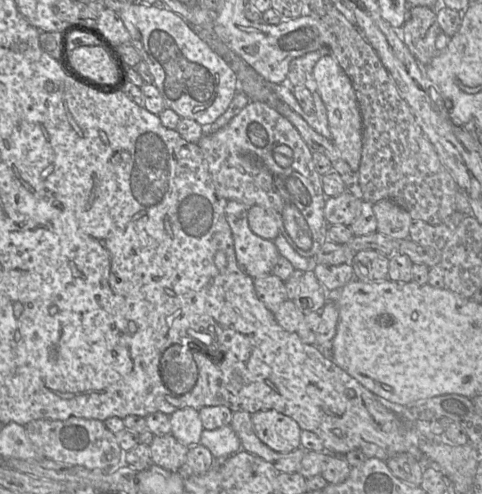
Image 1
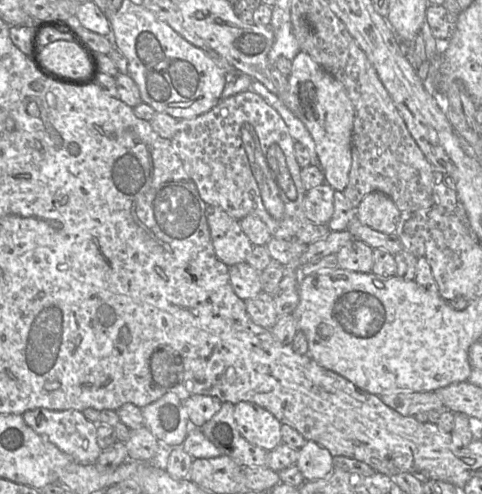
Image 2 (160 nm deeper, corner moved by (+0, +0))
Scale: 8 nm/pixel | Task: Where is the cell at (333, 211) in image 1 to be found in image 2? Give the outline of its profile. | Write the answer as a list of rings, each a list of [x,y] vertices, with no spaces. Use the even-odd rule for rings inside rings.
[[[327,183],[307,190],[303,202],[305,216],[312,223],[327,224],[334,212],[335,190]]]

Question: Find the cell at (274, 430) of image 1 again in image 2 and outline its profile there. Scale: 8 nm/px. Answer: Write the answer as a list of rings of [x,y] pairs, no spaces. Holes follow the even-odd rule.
[[[241,401],[235,404],[234,419],[240,434],[251,444],[271,451],[282,443],[282,423],[267,409]]]

